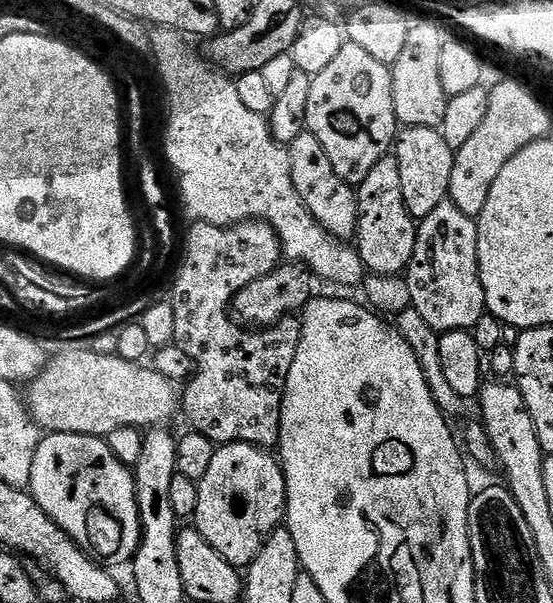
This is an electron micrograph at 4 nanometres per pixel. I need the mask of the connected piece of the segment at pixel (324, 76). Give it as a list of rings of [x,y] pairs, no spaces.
[[[345,42],[332,64],[312,76],[304,125],[318,137],[342,181],[353,185],[366,181],[370,169],[390,154],[398,139],[391,66],[370,57],[359,45]]]

